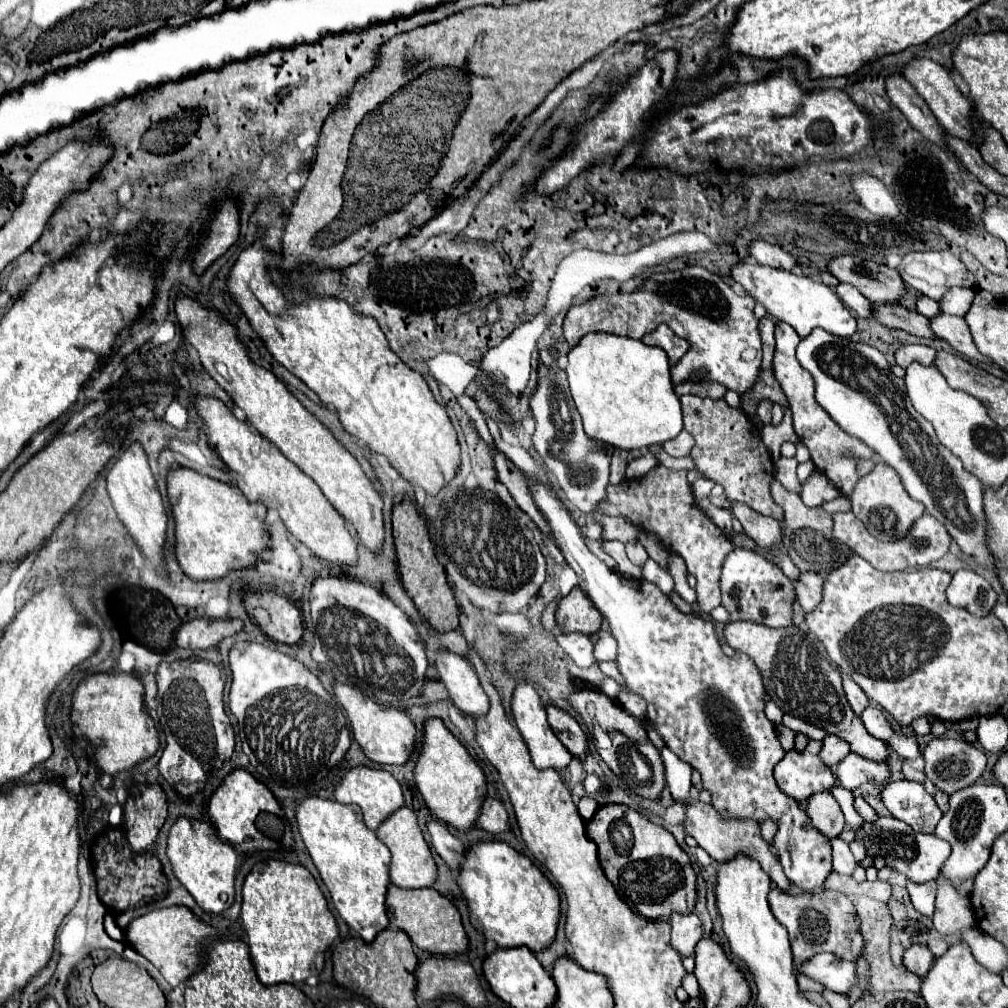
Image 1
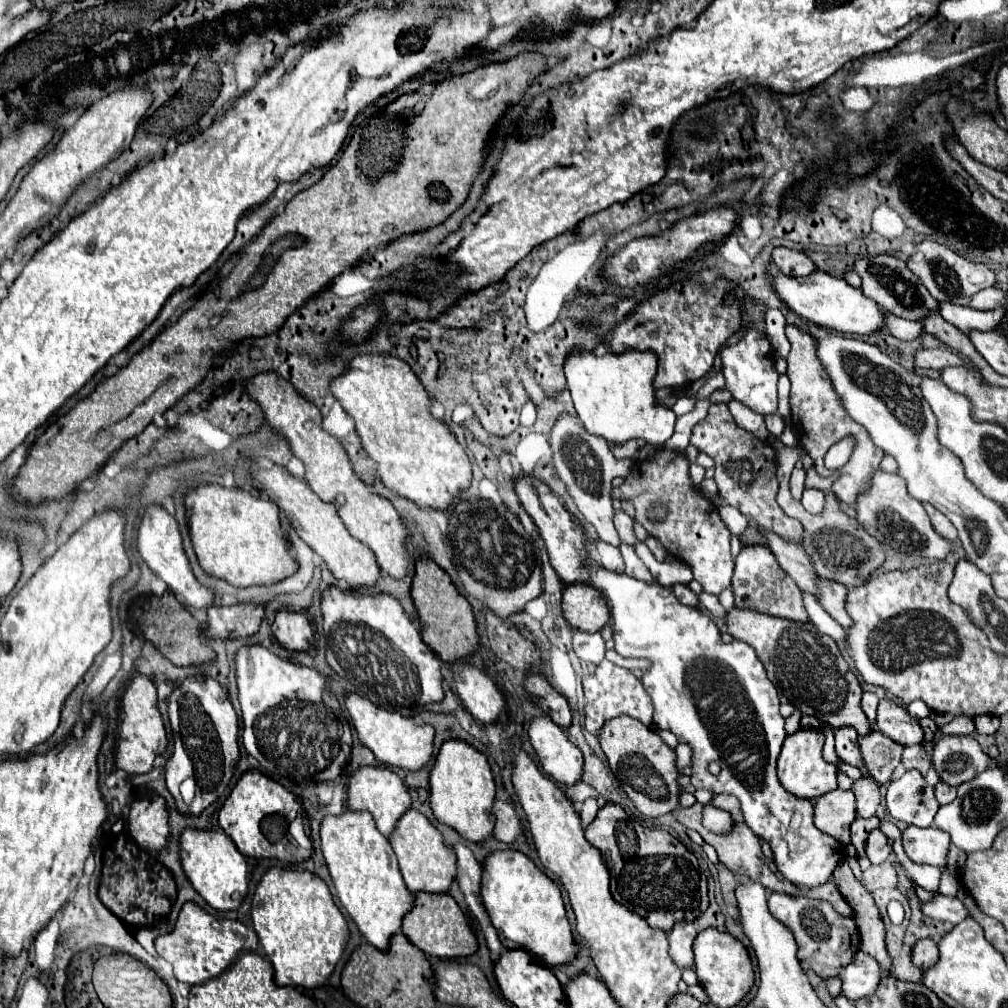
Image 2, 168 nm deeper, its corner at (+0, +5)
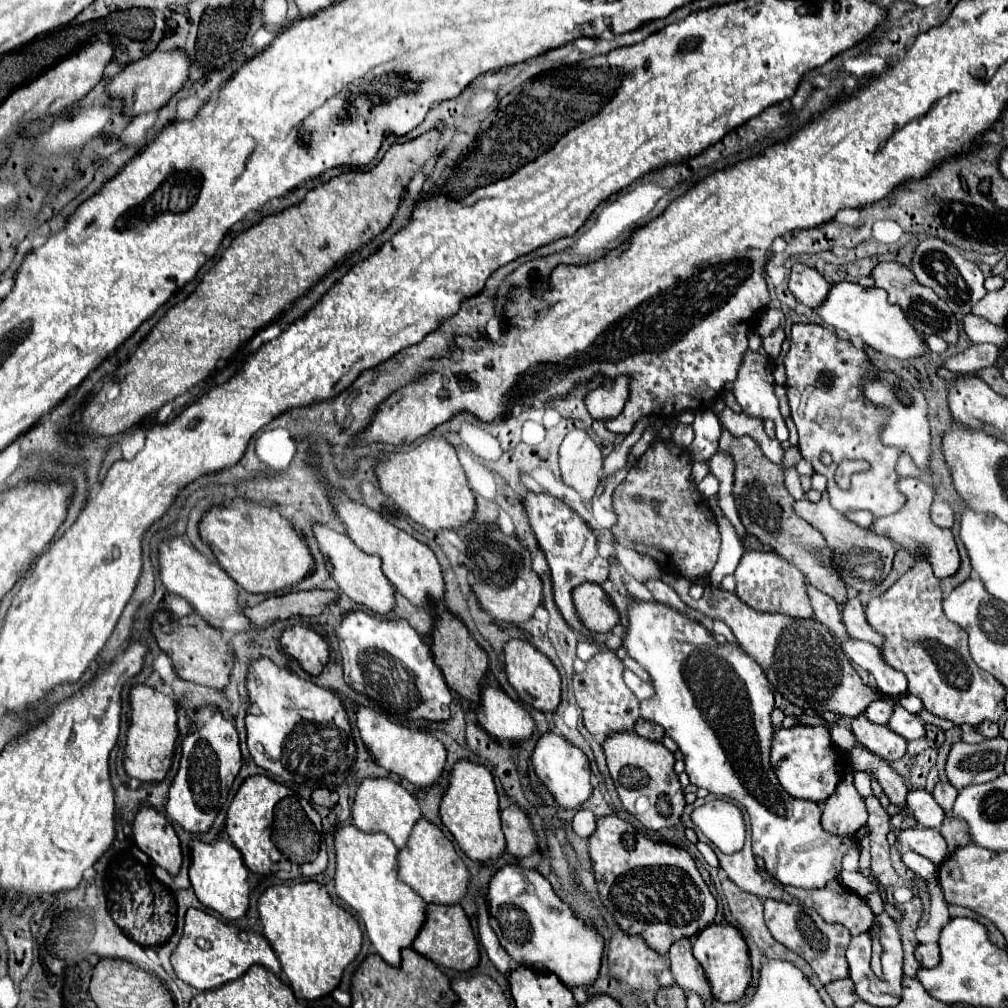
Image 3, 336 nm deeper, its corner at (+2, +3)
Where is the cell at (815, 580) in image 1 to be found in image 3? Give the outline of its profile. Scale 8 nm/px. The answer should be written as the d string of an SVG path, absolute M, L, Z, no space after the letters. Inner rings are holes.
M851 597L847 601L847 605L843 605L843 623L847 627L847 633L853 637L853 639L861 639L861 641L867 641L867 643L873 643L877 647L883 645L883 635L877 633L869 623L867 623L867 617L865 617L865 611L859 603L857 597Z

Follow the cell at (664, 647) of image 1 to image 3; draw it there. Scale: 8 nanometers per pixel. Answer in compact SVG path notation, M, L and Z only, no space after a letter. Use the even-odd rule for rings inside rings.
M631 601L629 629L625 635L625 649L651 675L655 697L641 701L641 717L653 721L675 739L685 753L685 771L693 785L715 795L733 797L751 817L753 853L765 861L765 871L779 883L803 889L821 889L841 873L843 855L857 845L855 835L831 835L821 827L821 809L815 801L795 799L779 785L771 763L769 749L775 733L771 725L773 693L763 669L743 653L739 645L719 645L713 635L687 615L667 609L667 605Z

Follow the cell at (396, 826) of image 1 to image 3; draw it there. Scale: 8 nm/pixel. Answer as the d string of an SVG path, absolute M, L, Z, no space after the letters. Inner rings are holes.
M421 819L413 827L405 849L399 851L399 879L403 879L425 903L455 905L465 897L469 877L471 875L461 857L455 853L453 843L443 835L439 827L427 819Z

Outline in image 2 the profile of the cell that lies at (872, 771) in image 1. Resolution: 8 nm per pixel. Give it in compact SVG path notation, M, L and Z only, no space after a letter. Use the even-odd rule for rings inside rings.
M871 731L867 737L859 737L861 745L861 759L865 763L865 769L869 775L879 783L889 783L891 773L901 761L903 745L893 743L889 737L885 737L879 731Z

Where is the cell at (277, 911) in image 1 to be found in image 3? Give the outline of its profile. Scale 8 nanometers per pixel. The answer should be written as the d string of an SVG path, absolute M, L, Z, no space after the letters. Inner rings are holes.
M305 881L305 883L295 883L295 885L275 885L269 887L261 897L259 897L259 913L261 913L261 923L263 923L263 933L269 939L273 951L277 953L283 975L289 979L291 989L297 999L313 1001L329 995L343 977L345 967L359 955L361 951L361 929L359 923L353 915L347 915L343 907L333 903L329 897L327 889L319 885L317 881Z

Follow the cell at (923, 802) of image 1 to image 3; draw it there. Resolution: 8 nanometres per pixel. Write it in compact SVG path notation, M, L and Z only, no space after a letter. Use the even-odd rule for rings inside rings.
M911 789L907 795L909 809L913 811L915 819L921 827L939 827L943 821L943 811L935 803L933 795L923 789Z

